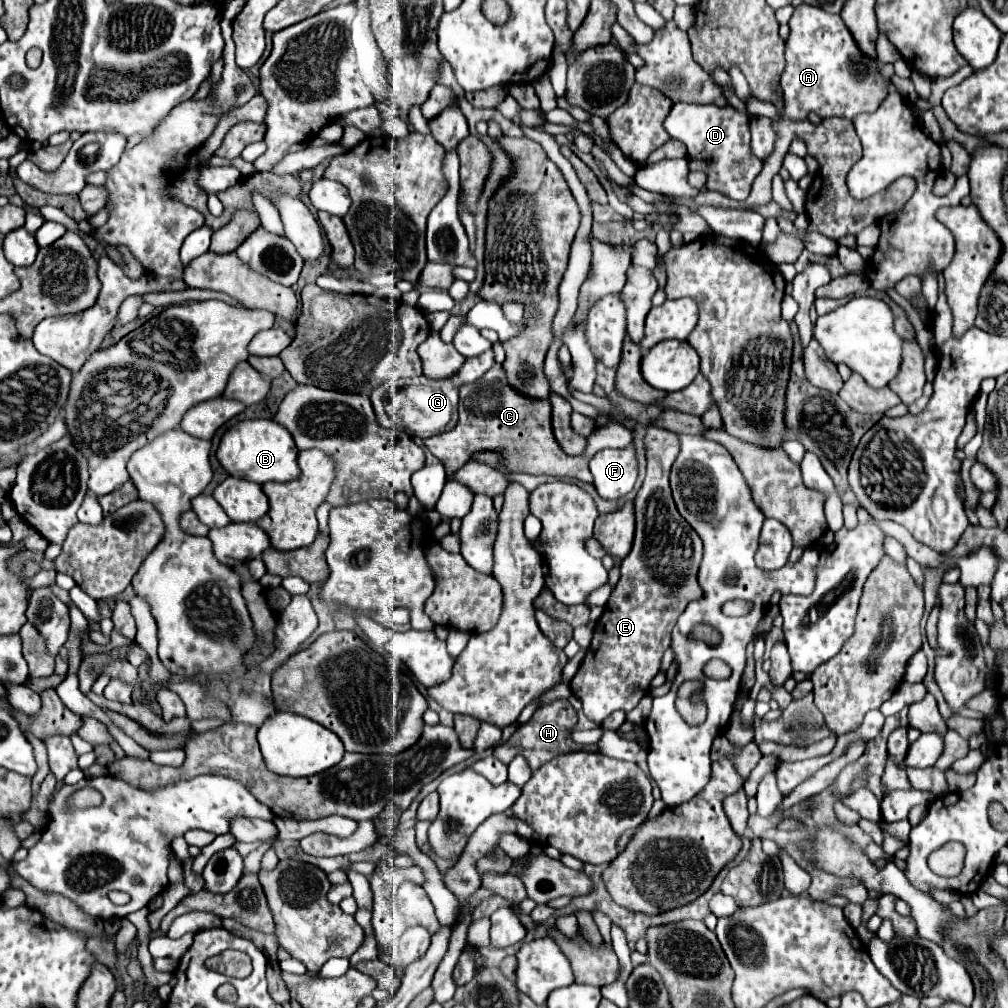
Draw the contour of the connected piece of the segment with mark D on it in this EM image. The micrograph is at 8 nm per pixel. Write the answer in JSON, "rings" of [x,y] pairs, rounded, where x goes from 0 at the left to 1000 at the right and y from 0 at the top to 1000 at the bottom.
{"rings":[[[671,102],[659,120],[665,136],[675,138],[683,146],[685,170],[700,172],[700,188],[712,189],[724,197],[740,197],[744,193],[746,180],[756,168],[756,160],[744,150],[744,128],[742,114],[722,106]]]}

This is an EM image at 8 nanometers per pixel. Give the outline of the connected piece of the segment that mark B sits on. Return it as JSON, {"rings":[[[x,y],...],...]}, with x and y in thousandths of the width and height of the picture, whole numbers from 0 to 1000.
{"rings":[[[246,416],[228,424],[214,447],[214,455],[226,471],[262,481],[266,477],[290,477],[296,473],[296,445],[284,424],[270,416]]]}

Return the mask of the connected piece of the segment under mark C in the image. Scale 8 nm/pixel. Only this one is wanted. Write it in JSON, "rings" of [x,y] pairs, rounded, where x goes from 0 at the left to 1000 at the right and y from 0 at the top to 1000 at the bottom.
{"rings":[[[490,362],[486,368],[480,370],[480,376],[476,376],[476,384],[472,382],[458,382],[456,384],[456,416],[454,422],[446,428],[446,430],[438,430],[438,441],[427,441],[429,447],[433,449],[433,453],[440,459],[442,469],[450,469],[454,467],[472,447],[500,447],[500,451],[504,451],[504,459],[500,459],[500,469],[502,473],[508,473],[508,469],[524,469],[524,471],[546,471],[546,473],[567,473],[573,477],[581,477],[587,479],[587,471],[583,467],[583,457],[587,455],[587,451],[599,443],[621,443],[627,438],[625,428],[615,420],[615,418],[603,418],[601,422],[589,426],[589,430],[583,434],[583,441],[579,445],[577,451],[562,451],[556,441],[552,439],[550,432],[548,432],[548,404],[544,396],[520,396],[520,392],[512,392],[512,388],[508,388],[508,384],[504,384],[502,378],[502,368],[498,366],[498,362]]]}

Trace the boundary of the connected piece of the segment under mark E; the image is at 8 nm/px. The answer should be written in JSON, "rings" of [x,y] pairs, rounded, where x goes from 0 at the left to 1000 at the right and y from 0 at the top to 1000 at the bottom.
{"rings":[[[647,422],[643,426],[643,430],[641,430],[643,465],[641,465],[641,475],[631,491],[631,497],[629,497],[631,499],[629,541],[627,541],[627,547],[623,549],[623,553],[619,553],[619,557],[617,557],[617,570],[615,570],[615,576],[611,578],[611,582],[607,584],[607,590],[601,598],[601,606],[591,616],[589,632],[587,632],[587,638],[581,646],[581,652],[579,652],[573,668],[565,676],[567,688],[577,695],[579,709],[589,717],[597,717],[605,707],[609,707],[613,703],[623,707],[635,697],[635,693],[643,688],[645,676],[655,666],[655,654],[657,654],[659,646],[665,642],[665,628],[671,620],[671,614],[675,612],[675,608],[681,604],[681,600],[687,594],[694,592],[690,568],[692,568],[692,561],[696,555],[696,537],[692,535],[692,529],[675,513],[675,509],[669,501],[667,489],[665,489],[665,481],[663,481],[665,463],[673,451],[673,445],[675,445],[673,430],[651,424],[651,422]]]}

